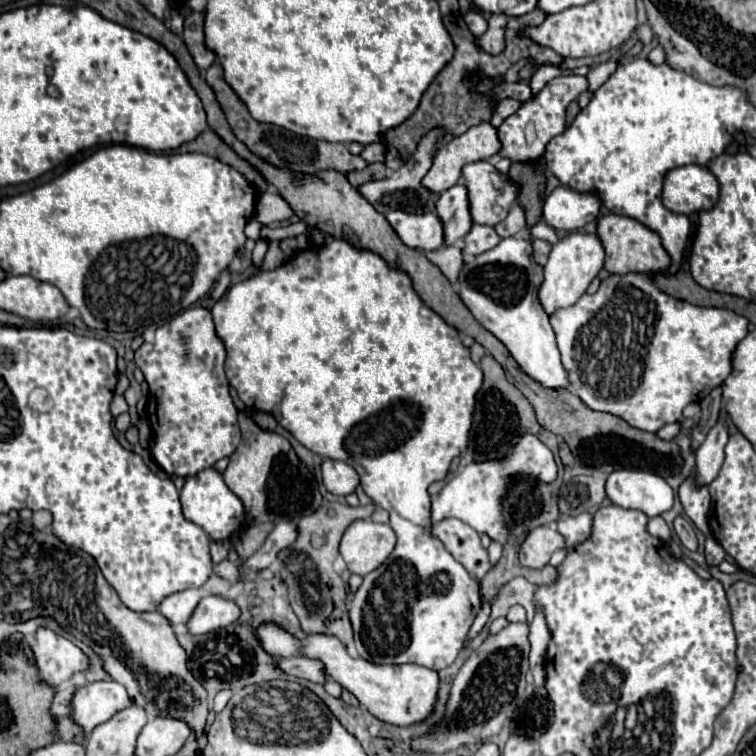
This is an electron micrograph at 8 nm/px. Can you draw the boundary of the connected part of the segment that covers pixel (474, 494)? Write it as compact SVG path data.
M525 434L505 460L481 462L481 464L473 462L465 466L459 474L455 474L439 492L439 496L431 502L431 522L439 522L443 518L459 518L471 528L475 528L477 532L485 532L493 540L505 544L507 526L501 516L501 500L507 494L511 478L517 474L535 476L541 482L553 482L557 476L557 466L551 450L533 434Z

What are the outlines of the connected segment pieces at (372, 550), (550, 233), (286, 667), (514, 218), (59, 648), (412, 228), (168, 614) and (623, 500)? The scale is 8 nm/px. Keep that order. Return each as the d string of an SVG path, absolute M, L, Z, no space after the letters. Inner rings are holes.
M371 520L351 522L341 536L339 554L343 556L349 572L365 576L379 568L395 548L395 532L389 524Z
M539 222L539 224L535 224L531 230L531 236L533 238L541 238L541 240L547 240L549 244L557 244L559 242L559 238L557 238L557 232L551 228L551 226L547 226L545 222Z
M299 656L299 658L285 658L277 662L277 668L289 676L297 676L297 678L305 678L311 682L319 682L323 684L327 680L325 668L321 666L321 662Z
M515 202L507 214L507 218L503 222L499 222L497 226L493 226L495 232L501 236L501 238L509 238L509 236L517 236L523 232L525 228L525 212L523 208Z
M37 628L35 644L31 644L31 650L39 678L51 688L57 688L73 674L89 668L87 654L83 654L83 650L71 640L57 636L49 628Z
M393 210L387 214L387 220L409 248L429 252L443 246L443 226L437 214L405 214Z
M183 590L183 592L175 592L171 596L167 596L161 604L159 604L159 612L171 622L171 626L177 624L187 624L195 606L201 600L201 590Z
M613 470L605 480L605 494L611 504L641 510L649 518L673 506L671 486L661 476L645 470Z

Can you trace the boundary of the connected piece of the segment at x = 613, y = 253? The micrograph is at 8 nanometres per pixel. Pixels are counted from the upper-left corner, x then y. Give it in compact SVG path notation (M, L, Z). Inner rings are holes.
M603 214L597 218L597 238L605 246L605 270L613 274L627 274L627 272L663 272L669 266L669 256L661 246L661 238L643 226L641 222L617 216L617 214Z

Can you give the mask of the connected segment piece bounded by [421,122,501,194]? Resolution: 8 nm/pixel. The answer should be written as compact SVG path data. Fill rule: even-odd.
M483 122L479 126L471 126L465 134L453 138L451 142L447 142L447 144L443 144L439 148L439 152L433 156L433 166L425 174L421 184L423 184L423 188L433 190L433 194L441 194L443 190L447 190L447 188L451 188L451 186L455 186L459 182L461 168L465 164L471 164L471 162L477 162L477 160L487 160L493 154L497 154L499 150L501 150L501 142L497 138L497 130L489 122Z

